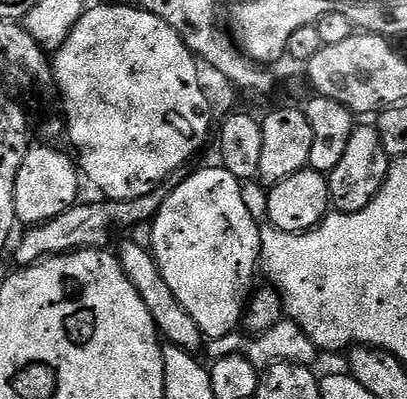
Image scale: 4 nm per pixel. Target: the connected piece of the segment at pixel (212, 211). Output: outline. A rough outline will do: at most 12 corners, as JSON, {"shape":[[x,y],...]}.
{"shape":[[189,172],[149,250],[207,340],[239,330],[259,270],[243,180]]}

